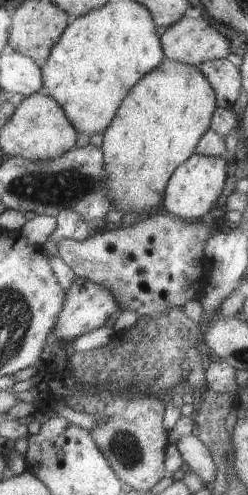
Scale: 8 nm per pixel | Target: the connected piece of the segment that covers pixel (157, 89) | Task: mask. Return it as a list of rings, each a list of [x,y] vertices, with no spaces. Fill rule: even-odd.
[[[169,58],[130,91],[101,145],[105,158],[106,192],[117,211],[138,212],[138,215],[147,217],[155,207],[162,206],[171,176],[196,153],[201,138],[212,127],[212,119],[218,108],[215,88],[200,68]]]

